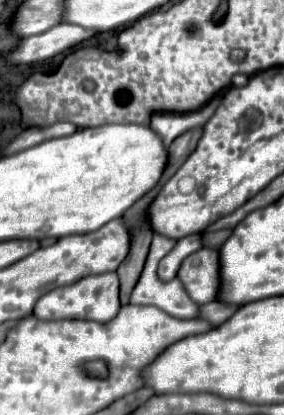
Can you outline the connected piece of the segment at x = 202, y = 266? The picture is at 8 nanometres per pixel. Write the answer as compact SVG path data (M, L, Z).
M201 248L187 256L177 274L187 290L187 294L197 304L207 304L217 300L221 288L219 276L219 252L213 248Z

